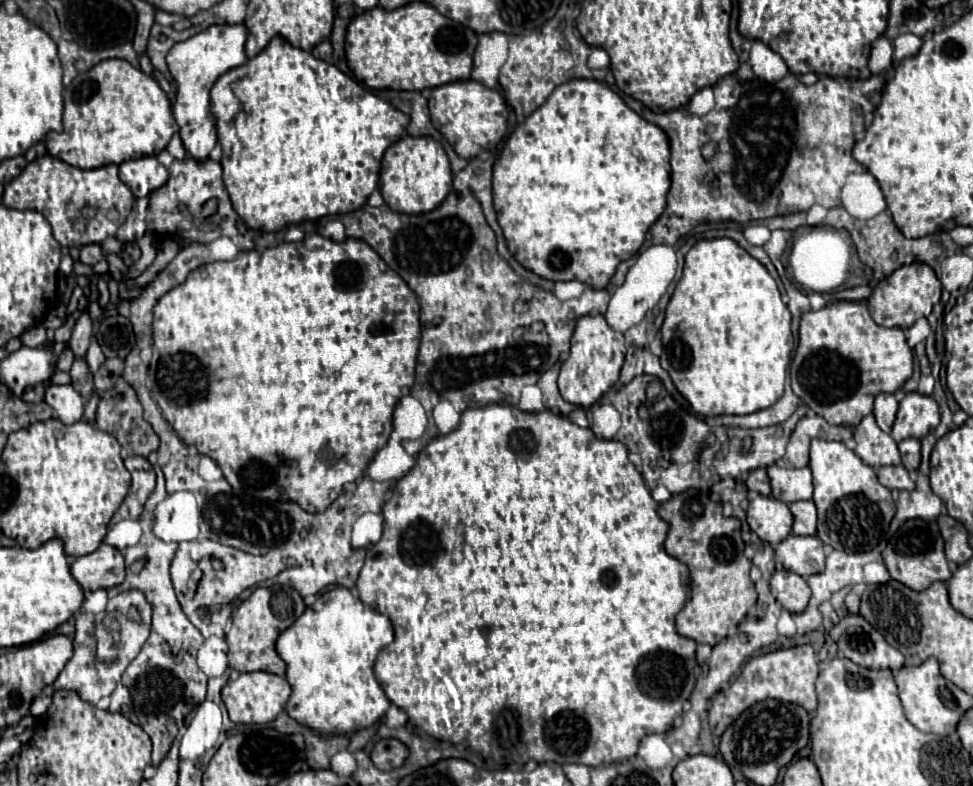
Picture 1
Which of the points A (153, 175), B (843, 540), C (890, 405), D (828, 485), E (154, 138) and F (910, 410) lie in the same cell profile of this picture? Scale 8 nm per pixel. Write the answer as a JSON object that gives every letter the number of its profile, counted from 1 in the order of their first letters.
{"A":1,"B":2,"C":3,"D":2,"E":4,"F":5}

